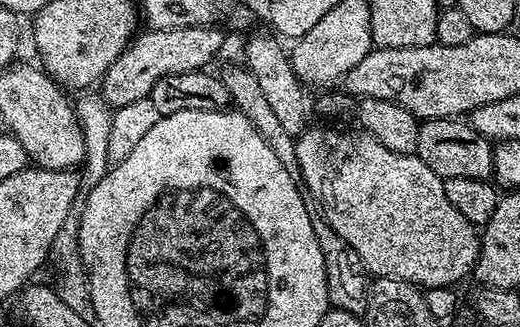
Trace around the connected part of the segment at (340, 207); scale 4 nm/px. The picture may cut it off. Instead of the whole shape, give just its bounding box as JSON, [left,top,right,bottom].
[295,125,480,286]

